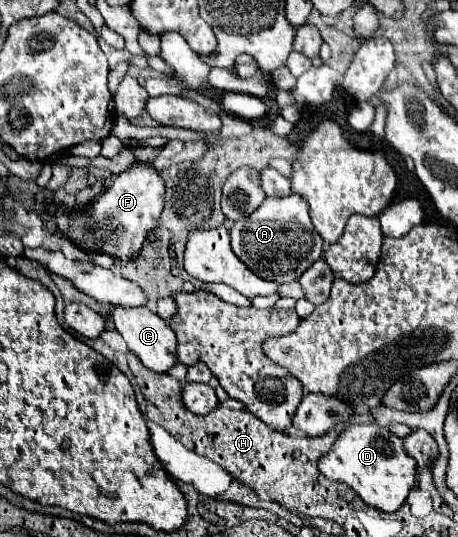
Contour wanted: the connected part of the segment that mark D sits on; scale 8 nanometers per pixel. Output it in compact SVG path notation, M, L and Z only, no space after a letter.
M352 424L342 430L332 448L320 456L318 470L328 480L350 486L368 506L384 512L396 512L406 502L416 478L416 462L406 456L402 440L378 424Z

